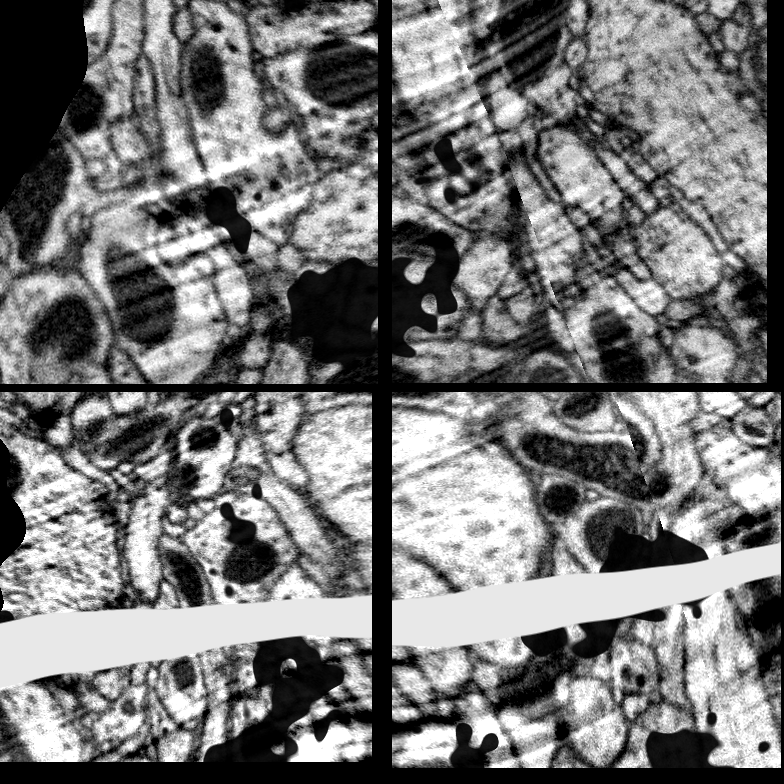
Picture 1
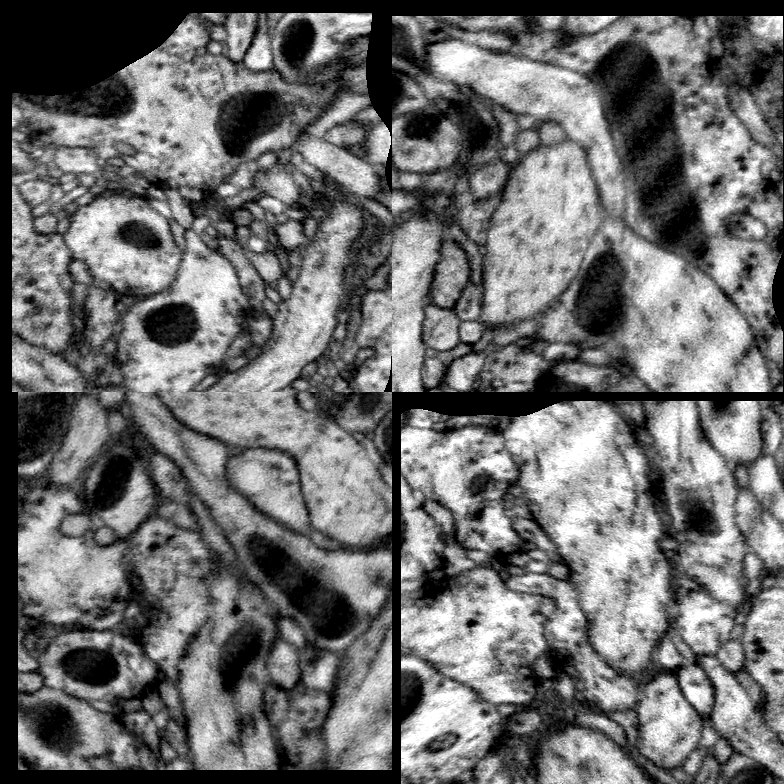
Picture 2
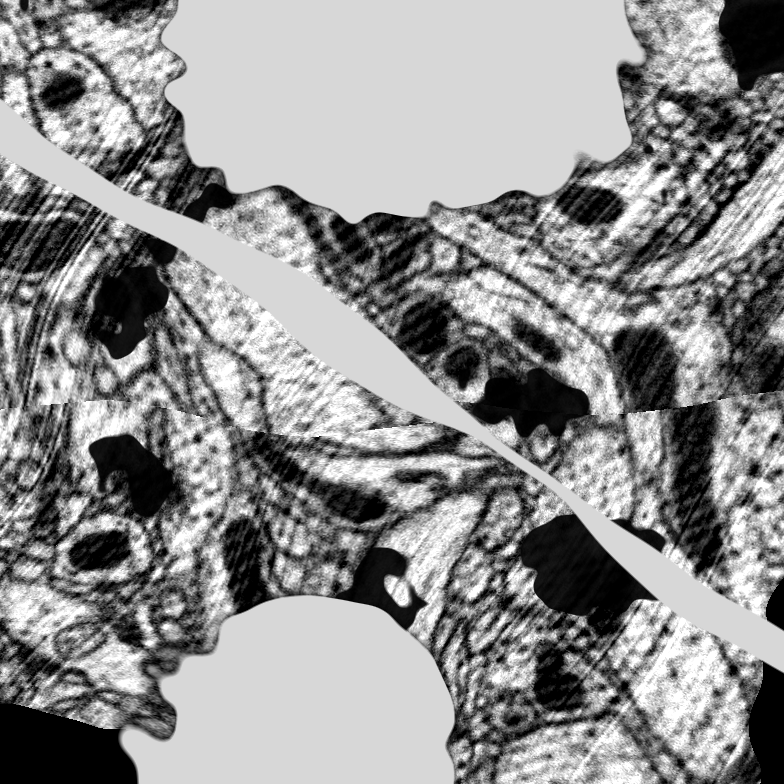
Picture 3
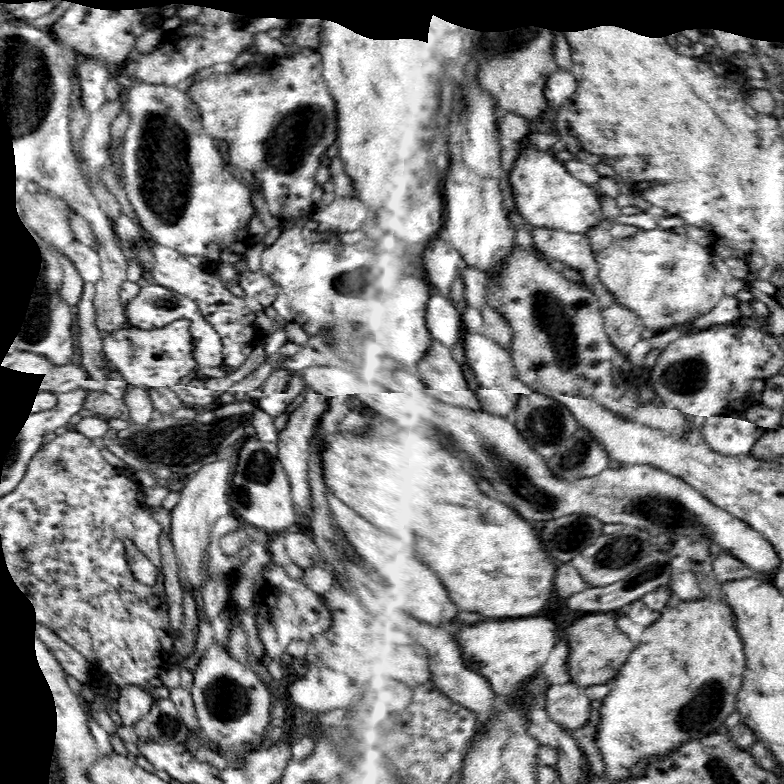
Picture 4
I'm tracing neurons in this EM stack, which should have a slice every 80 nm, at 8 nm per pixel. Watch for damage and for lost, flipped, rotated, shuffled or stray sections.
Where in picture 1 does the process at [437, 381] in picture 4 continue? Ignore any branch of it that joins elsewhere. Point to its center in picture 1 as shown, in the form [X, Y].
[499, 330]

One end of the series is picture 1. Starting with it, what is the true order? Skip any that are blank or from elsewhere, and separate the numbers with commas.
1, 4, 3, 2

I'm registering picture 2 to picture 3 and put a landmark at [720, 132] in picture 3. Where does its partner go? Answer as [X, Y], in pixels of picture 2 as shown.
[245, 229]

